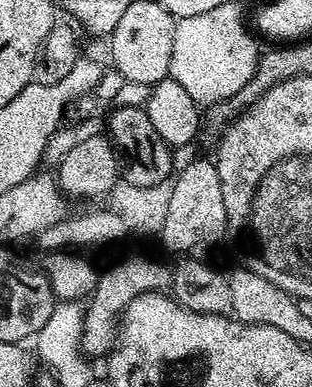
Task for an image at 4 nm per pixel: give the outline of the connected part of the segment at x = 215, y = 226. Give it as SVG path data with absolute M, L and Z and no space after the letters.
M194 159L180 171L172 179L167 219L160 230L160 236L163 245L170 251L202 253L198 251L206 251L209 247L216 246L228 235L224 193L220 193L220 173L217 166L206 159Z

